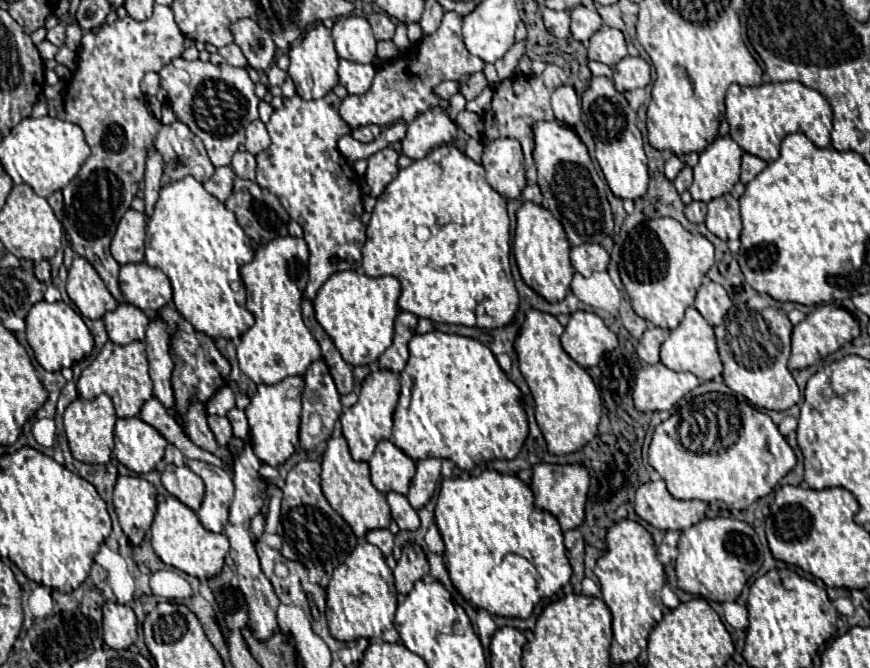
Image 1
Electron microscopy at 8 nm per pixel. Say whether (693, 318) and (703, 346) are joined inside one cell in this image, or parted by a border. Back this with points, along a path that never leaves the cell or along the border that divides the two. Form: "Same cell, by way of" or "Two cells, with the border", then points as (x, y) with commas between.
Same cell, by way of (703, 330)

